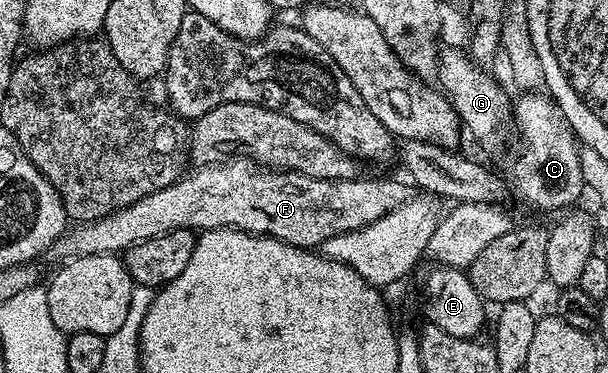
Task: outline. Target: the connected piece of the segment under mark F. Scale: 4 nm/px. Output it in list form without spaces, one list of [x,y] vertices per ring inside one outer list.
[[[243,158],[225,160],[222,164],[200,166],[192,171],[181,176],[179,180],[175,180],[170,186],[166,186],[130,206],[120,208],[108,216],[77,223],[71,231],[52,243],[51,255],[56,255],[60,262],[64,262],[78,256],[120,254],[144,240],[157,240],[159,236],[165,236],[167,232],[173,232],[179,228],[193,230],[237,228],[243,232],[252,232],[255,236],[272,236],[275,240],[281,240],[299,248],[316,250],[330,238],[347,232],[357,232],[358,229],[365,228],[368,224],[378,222],[380,218],[390,214],[395,208],[402,206],[414,196],[413,189],[403,179],[401,179],[402,181],[364,180],[365,178],[319,180],[304,176],[301,172],[281,172],[270,168],[261,168],[253,164],[252,161]]]

